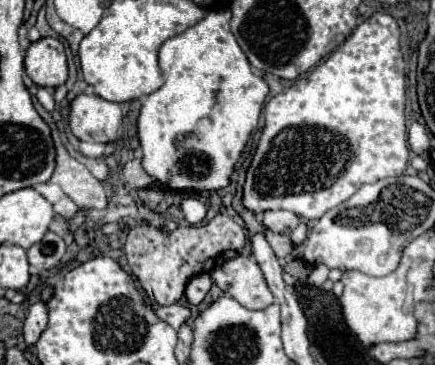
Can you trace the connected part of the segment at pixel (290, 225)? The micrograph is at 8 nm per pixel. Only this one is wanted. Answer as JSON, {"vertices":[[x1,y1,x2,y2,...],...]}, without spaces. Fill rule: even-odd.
{"vertices":[[267,210,263,214,263,224,271,232,285,232,285,230,295,230,299,224,299,216,287,210]]}

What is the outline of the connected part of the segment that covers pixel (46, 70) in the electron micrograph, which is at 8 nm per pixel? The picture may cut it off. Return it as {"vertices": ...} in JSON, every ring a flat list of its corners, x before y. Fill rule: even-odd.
{"vertices":[[41,38,25,52,25,74,43,88,57,88,67,80,65,46,57,38]]}

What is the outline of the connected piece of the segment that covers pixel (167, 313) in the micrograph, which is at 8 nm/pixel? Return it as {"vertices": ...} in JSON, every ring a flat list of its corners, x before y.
{"vertices":[[169,304,169,306,159,306,155,310,155,314,165,320,167,324,171,324,175,330,189,318,189,308,187,306,181,306,181,304]]}

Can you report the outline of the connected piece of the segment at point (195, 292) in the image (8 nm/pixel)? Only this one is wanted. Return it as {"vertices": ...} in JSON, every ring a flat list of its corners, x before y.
{"vertices":[[203,273,190,280,187,284,185,297,190,305,200,304,213,284,210,274]]}

